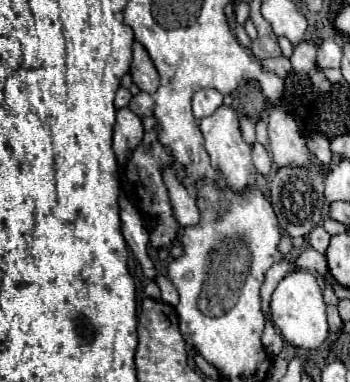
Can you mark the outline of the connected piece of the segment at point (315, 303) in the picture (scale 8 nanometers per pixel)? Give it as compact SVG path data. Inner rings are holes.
M296 269L294 273L286 275L278 283L276 291L272 293L270 315L272 315L274 327L284 335L284 339L288 343L296 345L298 349L316 349L328 337L328 323L326 323L326 307L322 301L322 289L310 271Z

